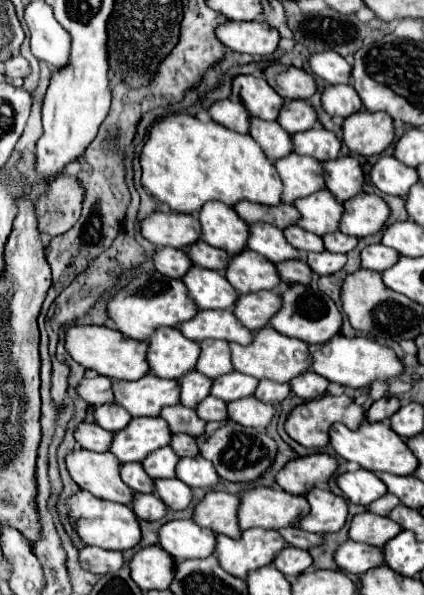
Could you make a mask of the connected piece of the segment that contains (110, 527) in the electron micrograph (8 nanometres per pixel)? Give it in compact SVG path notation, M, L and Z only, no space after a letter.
M79 490L67 498L67 508L69 508L69 520L77 536L87 546L99 546L103 550L127 550L139 544L141 540L139 520L135 518L129 506L123 506L119 502L101 500L97 496L91 496L91 492L87 490Z

